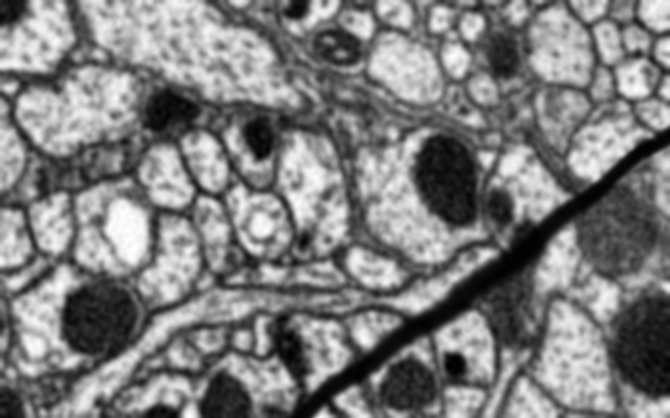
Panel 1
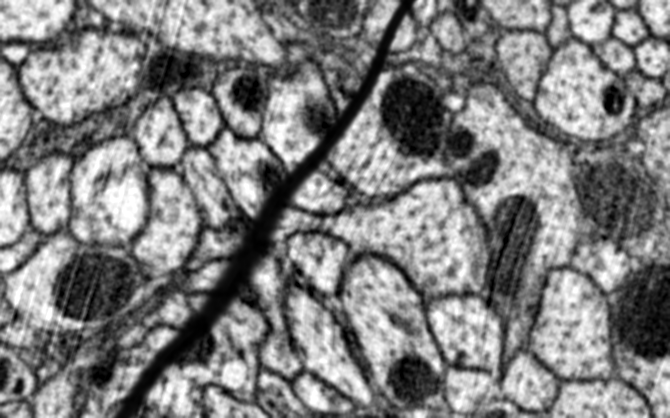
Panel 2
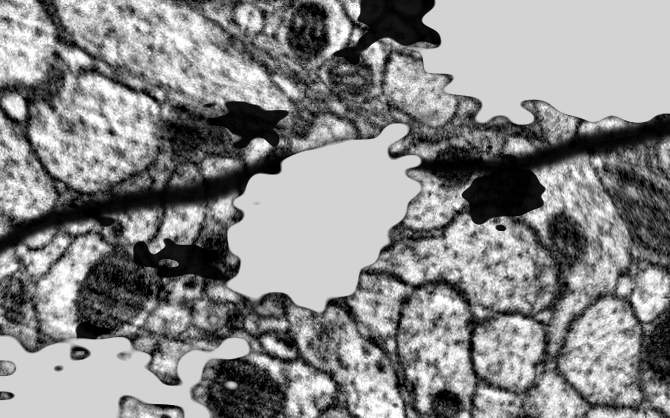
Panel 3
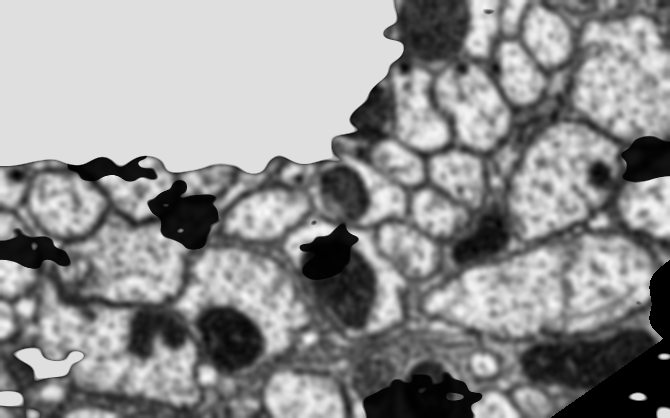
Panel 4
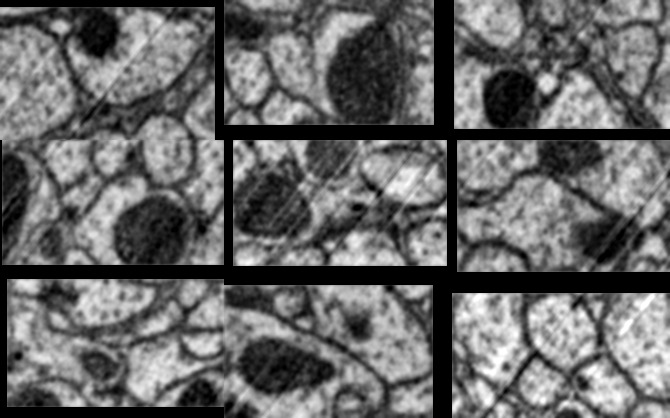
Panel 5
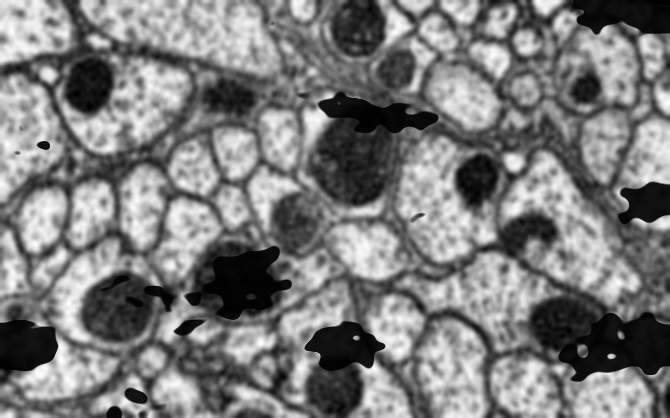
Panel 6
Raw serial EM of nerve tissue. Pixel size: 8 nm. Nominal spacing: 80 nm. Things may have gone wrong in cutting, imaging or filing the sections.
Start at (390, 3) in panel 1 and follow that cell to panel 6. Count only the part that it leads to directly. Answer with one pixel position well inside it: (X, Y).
(434, 29)

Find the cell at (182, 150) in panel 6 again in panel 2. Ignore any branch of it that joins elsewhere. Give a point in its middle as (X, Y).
(159, 133)

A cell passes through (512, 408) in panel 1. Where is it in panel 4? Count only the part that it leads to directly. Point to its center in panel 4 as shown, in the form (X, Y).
(0, 184)

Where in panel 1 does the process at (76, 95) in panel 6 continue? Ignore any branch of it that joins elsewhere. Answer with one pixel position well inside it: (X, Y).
(90, 104)

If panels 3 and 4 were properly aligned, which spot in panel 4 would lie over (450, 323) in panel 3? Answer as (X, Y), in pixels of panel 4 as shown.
(130, 189)

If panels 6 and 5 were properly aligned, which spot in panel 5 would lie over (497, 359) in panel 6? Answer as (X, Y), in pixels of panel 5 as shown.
(536, 298)

